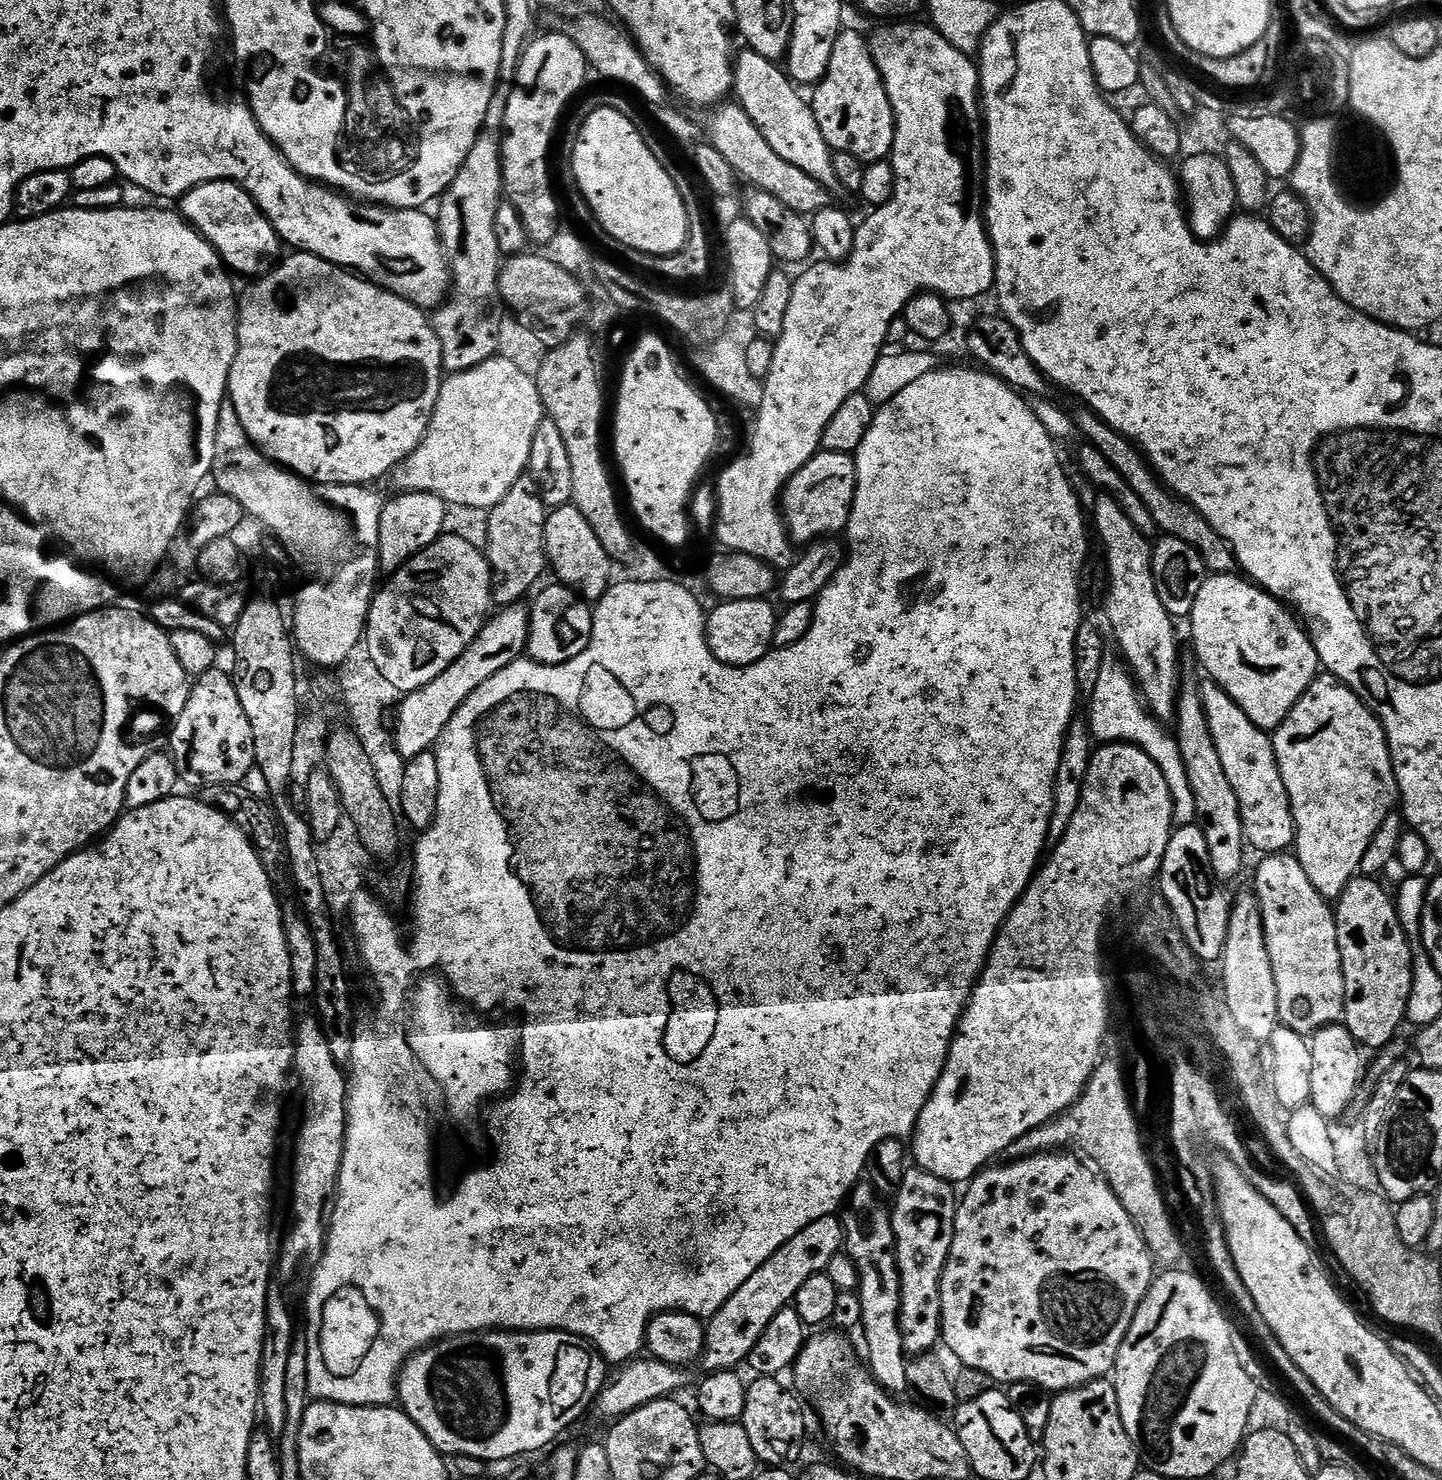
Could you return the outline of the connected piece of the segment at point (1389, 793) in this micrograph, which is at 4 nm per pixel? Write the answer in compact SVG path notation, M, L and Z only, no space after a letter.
M1317 675L1272 736L1282 782L1286 782L1296 823L1295 855L1310 882L1314 882L1314 886L1329 902L1339 901L1346 886L1360 872L1360 863L1374 834L1378 834L1382 822L1393 815L1395 808L1392 807L1395 804L1397 807L1401 799L1396 766L1392 762L1388 735L1384 733L1384 722L1373 709L1371 712L1364 705L1363 699L1365 697L1355 687L1339 677Z

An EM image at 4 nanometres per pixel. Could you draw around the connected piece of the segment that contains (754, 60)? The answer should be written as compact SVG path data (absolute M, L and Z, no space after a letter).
M748 48L734 60L734 92L738 103L749 112L750 118L759 122L777 141L789 144L804 162L825 163L829 159L829 137L824 135L820 117L813 101L803 96L797 84L783 67L780 68L764 52Z

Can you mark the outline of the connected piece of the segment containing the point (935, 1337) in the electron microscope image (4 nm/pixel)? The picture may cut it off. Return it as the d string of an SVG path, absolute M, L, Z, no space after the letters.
M912 1166L905 1171L904 1181L900 1187L900 1192L894 1197L894 1203L891 1205L890 1215L892 1218L892 1233L896 1239L894 1245L894 1259L896 1262L896 1268L900 1271L900 1319L898 1321L898 1331L902 1341L903 1351L908 1351L912 1356L920 1356L923 1352L931 1350L935 1344L939 1345L942 1340L942 1276L944 1274L944 1267L948 1261L948 1255L950 1254L950 1246L954 1242L954 1222L956 1221L956 1206L958 1203L958 1192L954 1189L953 1181L943 1180L941 1176L936 1176L933 1172L925 1172L923 1168L919 1166Z

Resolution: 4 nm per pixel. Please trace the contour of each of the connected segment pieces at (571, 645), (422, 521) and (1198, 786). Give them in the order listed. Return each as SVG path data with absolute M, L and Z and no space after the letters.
M555 582L533 604L528 617L528 641L526 652L540 664L565 664L570 658L578 658L592 640L594 612L569 585Z
M404 490L396 495L400 496L385 501L379 522L379 564L381 573L386 576L395 573L412 556L432 545L445 529L447 505L442 495L435 491L425 492L423 490Z
M1185 691L1181 695L1176 705L1174 718L1174 725L1176 724L1177 728L1174 735L1180 745L1186 774L1190 778L1190 786L1196 795L1196 815L1206 834L1212 875L1220 882L1236 880L1244 868L1244 848L1246 849L1242 814L1238 806L1238 794L1234 794L1230 786L1230 778L1226 778L1226 770L1222 770L1222 758L1218 758L1218 750L1210 734L1204 702L1199 691Z

